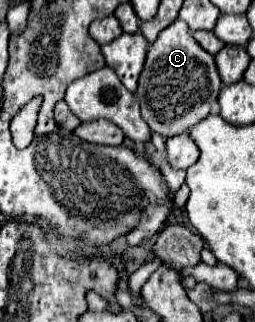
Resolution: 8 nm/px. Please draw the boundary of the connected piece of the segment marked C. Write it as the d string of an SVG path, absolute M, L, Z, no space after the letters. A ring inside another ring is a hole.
M176 19L152 45L148 45L136 97L140 101L142 119L148 123L148 127L168 139L188 133L188 129L200 123L210 113L212 103L218 99L220 87L222 81L218 77L214 57L194 41L188 25Z

